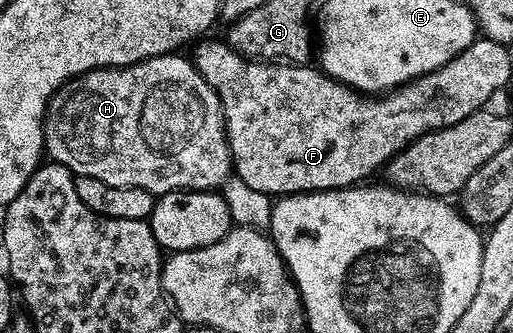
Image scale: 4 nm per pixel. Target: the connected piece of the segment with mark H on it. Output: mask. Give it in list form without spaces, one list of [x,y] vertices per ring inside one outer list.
[[[166,53],[162,57],[153,57],[147,61],[138,61],[135,65],[124,65],[121,69],[94,69],[90,73],[83,73],[73,81],[67,81],[53,97],[50,106],[46,108],[44,122],[44,141],[48,146],[48,157],[51,162],[57,163],[77,174],[78,177],[95,177],[100,183],[108,183],[112,187],[125,189],[143,189],[155,195],[176,193],[187,189],[205,189],[218,191],[229,177],[232,177],[232,162],[230,159],[230,144],[226,142],[226,120],[222,114],[222,104],[216,91],[208,85],[205,79],[198,74],[193,60],[186,61],[182,55]]]

